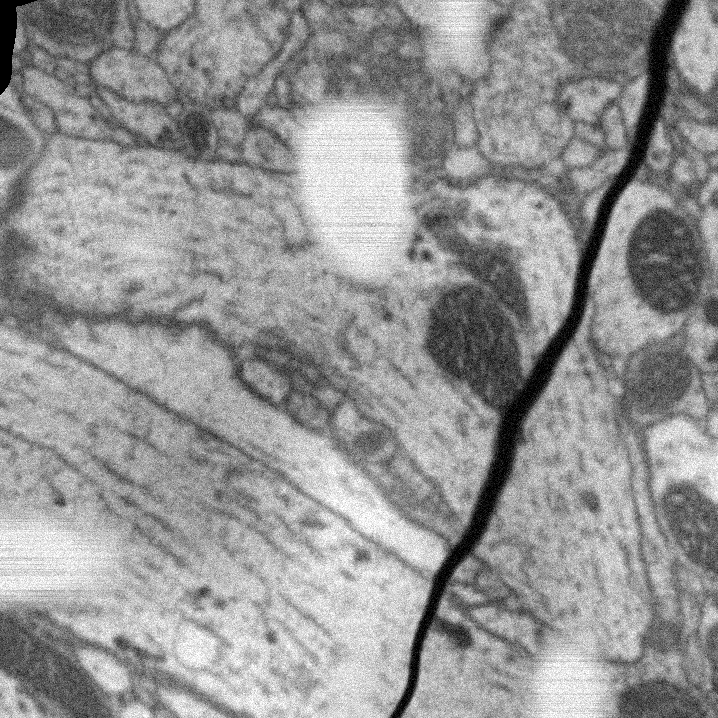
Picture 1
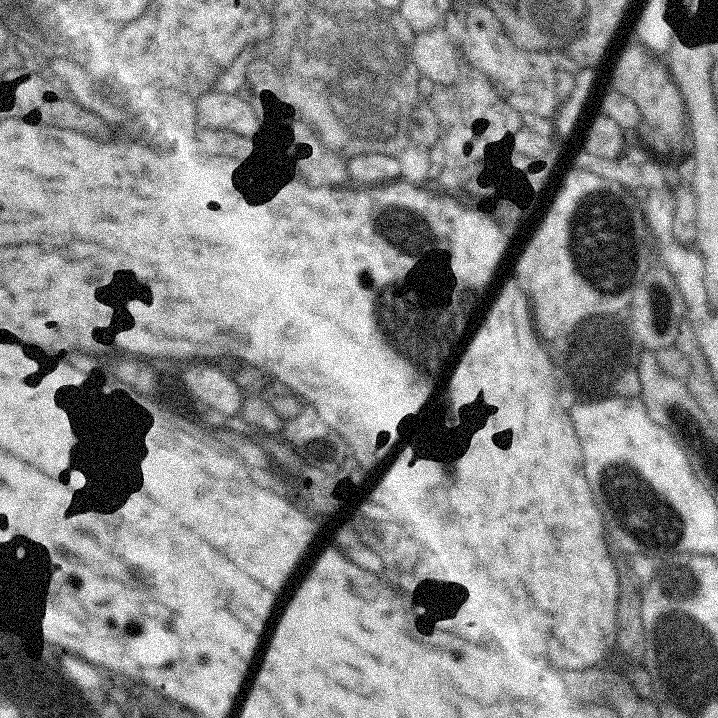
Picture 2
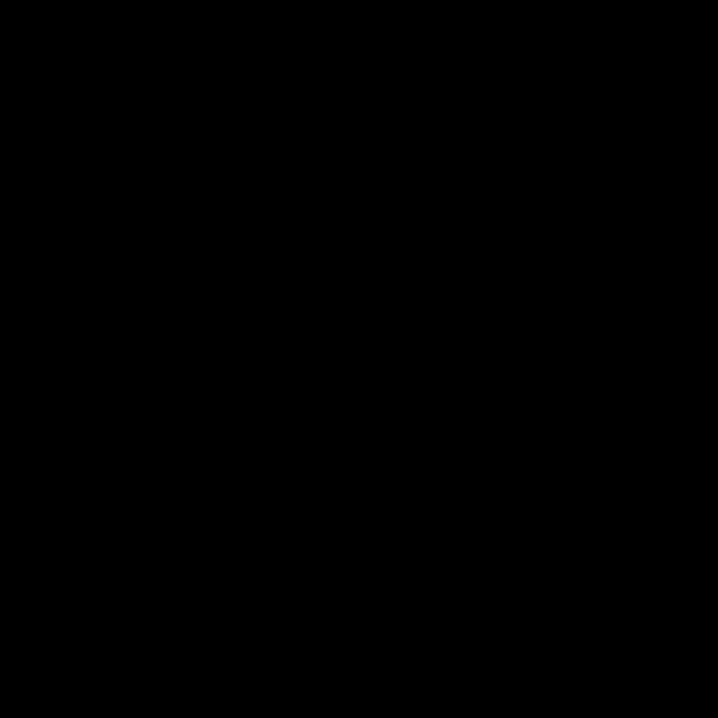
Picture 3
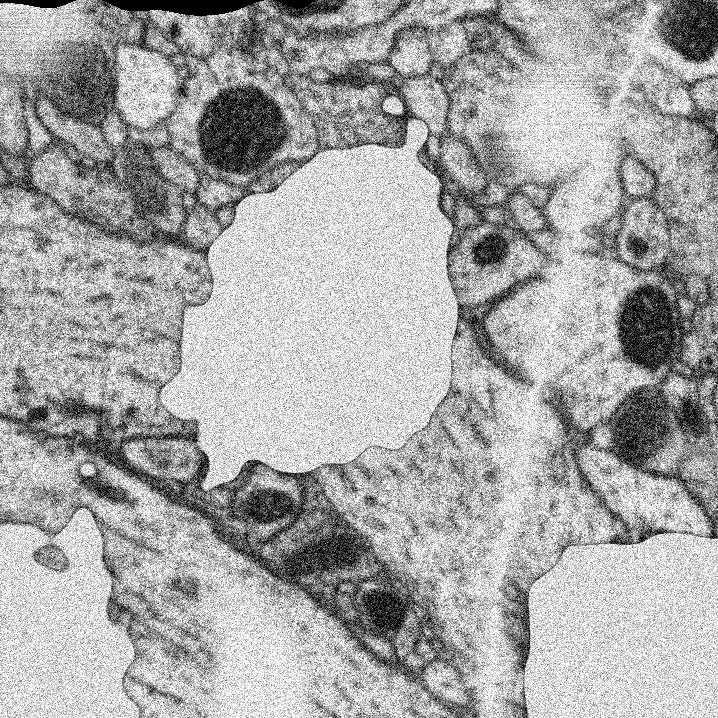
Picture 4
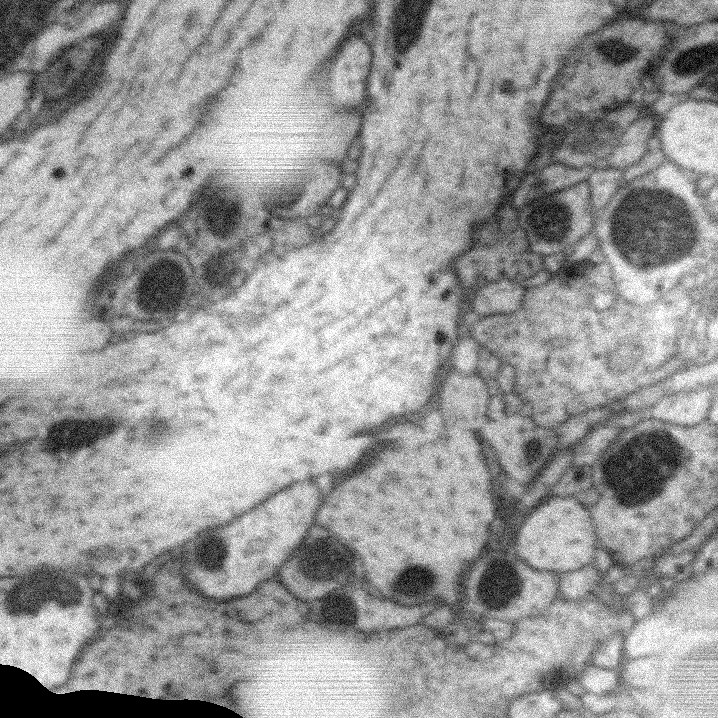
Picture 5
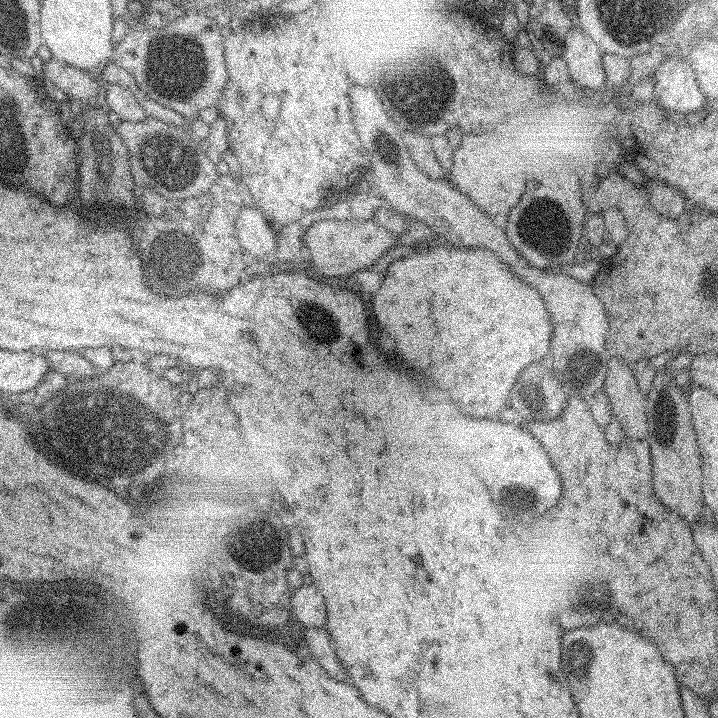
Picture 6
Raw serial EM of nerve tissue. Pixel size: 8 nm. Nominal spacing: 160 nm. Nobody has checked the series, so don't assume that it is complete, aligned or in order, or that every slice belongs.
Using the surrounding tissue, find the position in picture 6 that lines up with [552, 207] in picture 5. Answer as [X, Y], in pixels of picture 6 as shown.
[168, 164]

